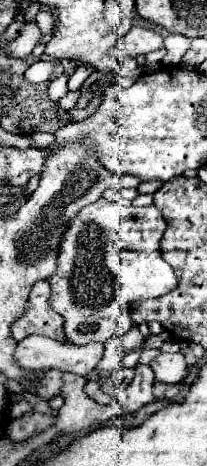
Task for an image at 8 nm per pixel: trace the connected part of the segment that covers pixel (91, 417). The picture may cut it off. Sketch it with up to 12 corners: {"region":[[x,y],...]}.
{"region":[[62,376],[56,424],[32,438],[98,428],[116,416],[84,392],[84,376]]}

